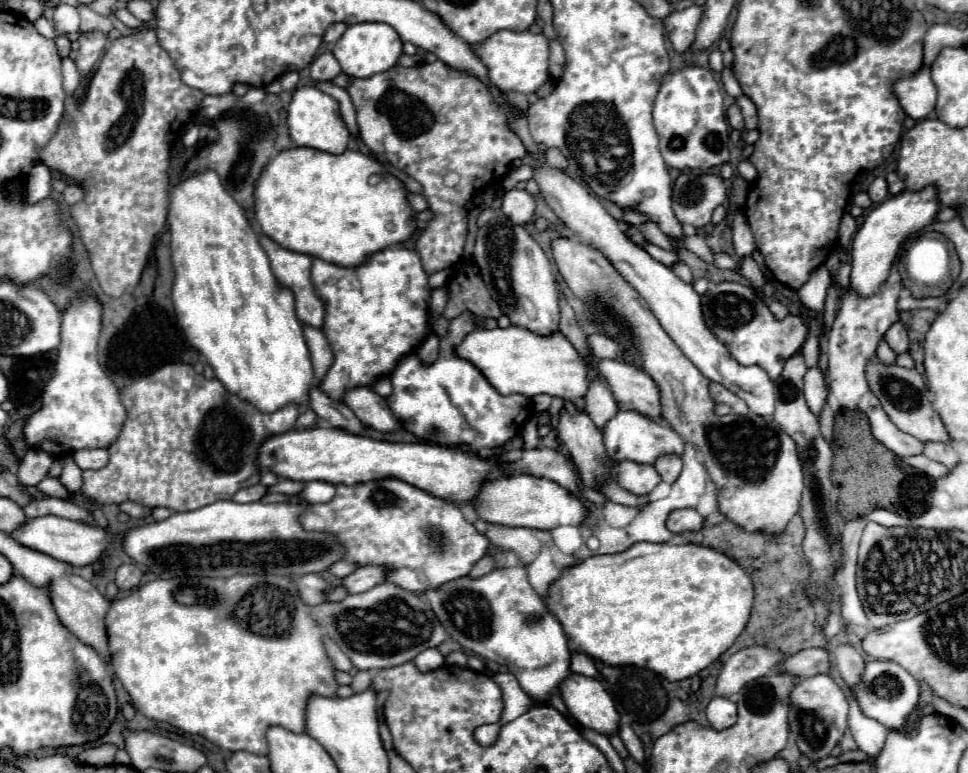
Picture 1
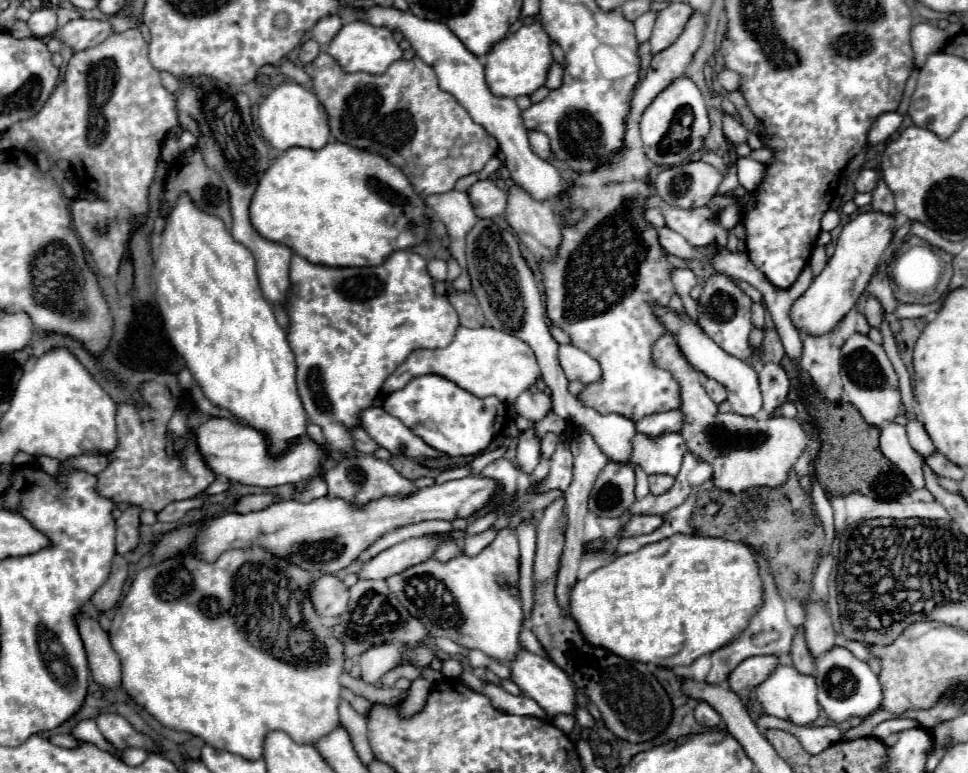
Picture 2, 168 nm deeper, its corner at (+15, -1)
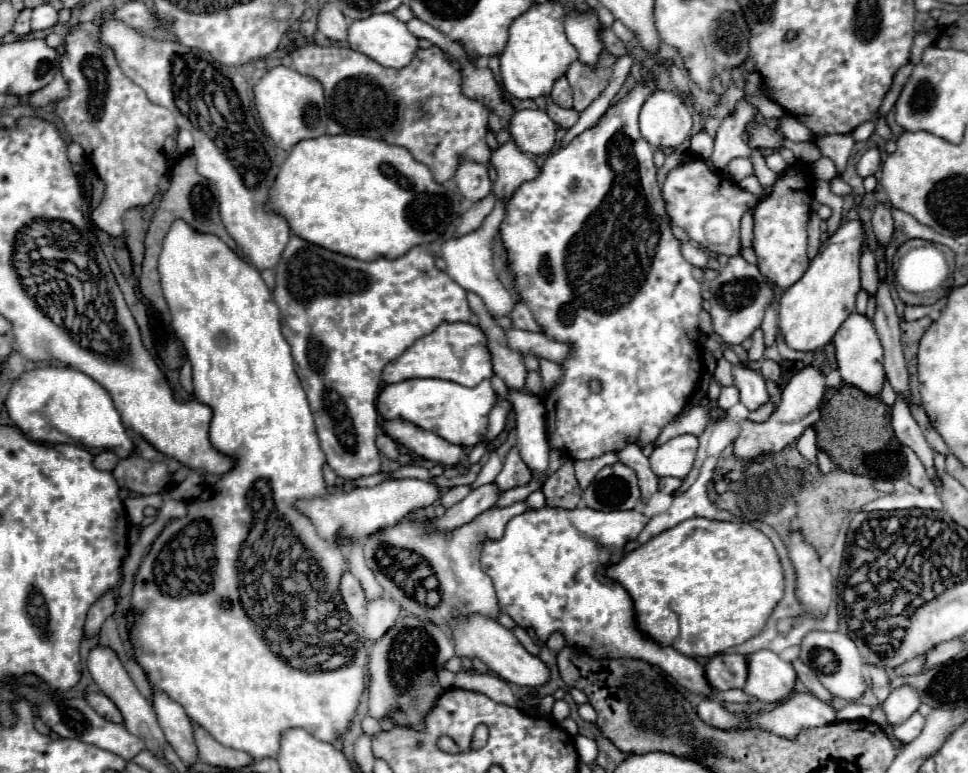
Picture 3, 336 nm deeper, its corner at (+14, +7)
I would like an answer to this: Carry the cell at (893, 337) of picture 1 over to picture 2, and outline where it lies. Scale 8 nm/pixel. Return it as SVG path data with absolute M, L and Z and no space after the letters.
M874 296L864 298L864 300L860 302L860 310L862 310L862 314L868 318L868 324L870 324L870 326L874 326L874 328L880 326L880 322L882 322L882 306L880 306L880 302L878 302Z

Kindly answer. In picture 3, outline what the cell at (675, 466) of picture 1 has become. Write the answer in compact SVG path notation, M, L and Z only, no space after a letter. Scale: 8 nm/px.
M673 476L659 478L659 490L665 494L673 494L673 490L677 490L679 486L681 486L681 478L673 478Z

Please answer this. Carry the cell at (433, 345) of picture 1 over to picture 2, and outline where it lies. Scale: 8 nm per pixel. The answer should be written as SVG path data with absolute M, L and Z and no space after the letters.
M460 326L456 330L454 340L444 346L444 348L434 348L434 350L416 350L408 356L404 364L400 364L394 374L390 374L382 386L384 394L396 392L404 388L412 378L416 376L426 376L426 374L438 374L466 392L484 398L484 396L496 396L504 404L512 404L516 396L536 384L540 376L538 362L534 358L532 348L522 342L520 338L506 334L496 328L464 328Z

